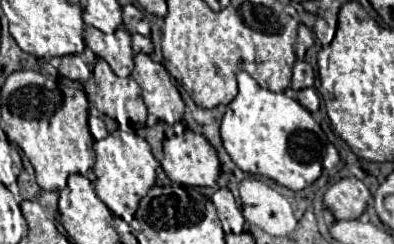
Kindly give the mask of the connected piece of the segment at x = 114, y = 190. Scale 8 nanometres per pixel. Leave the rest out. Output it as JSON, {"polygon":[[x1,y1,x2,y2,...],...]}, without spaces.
{"polygon":[[117,130,110,133,106,139,96,141,92,149,96,153,96,165,94,165,96,195,106,203,106,207,114,215,118,215,126,223,130,223,138,209,140,199,150,191,150,187,156,181,158,161,154,159,150,145,142,137,138,137,134,131]]}

